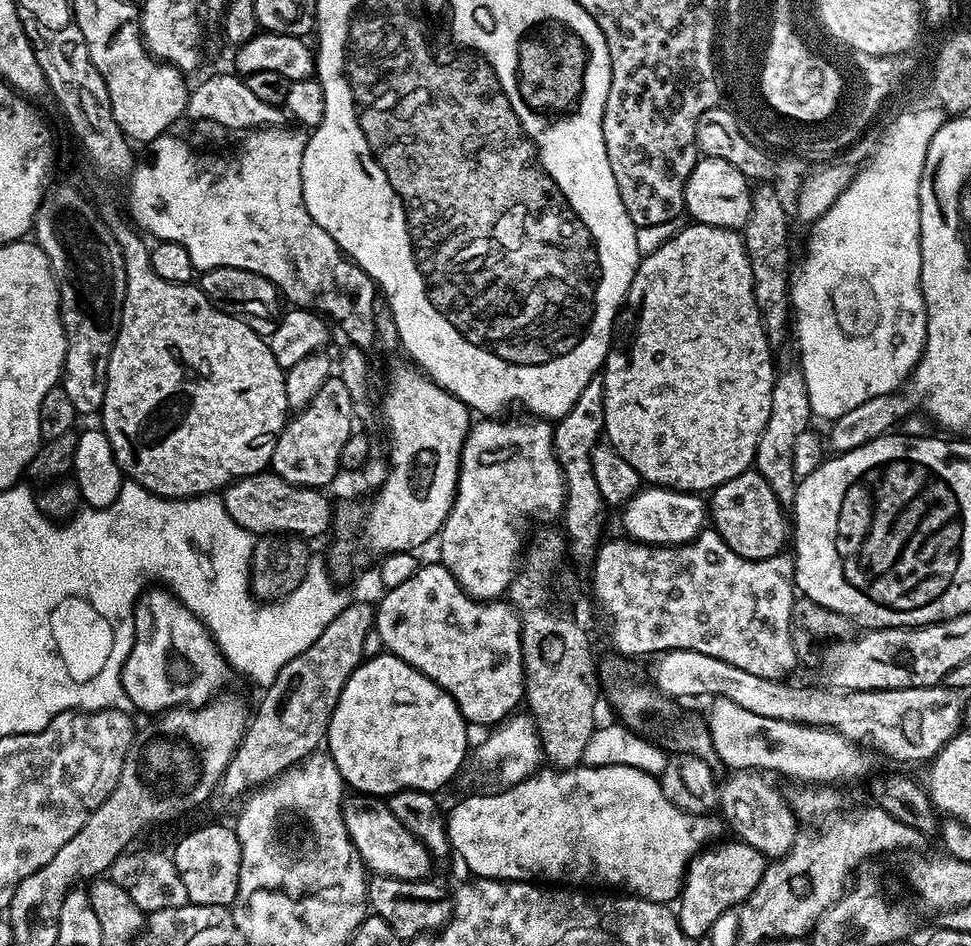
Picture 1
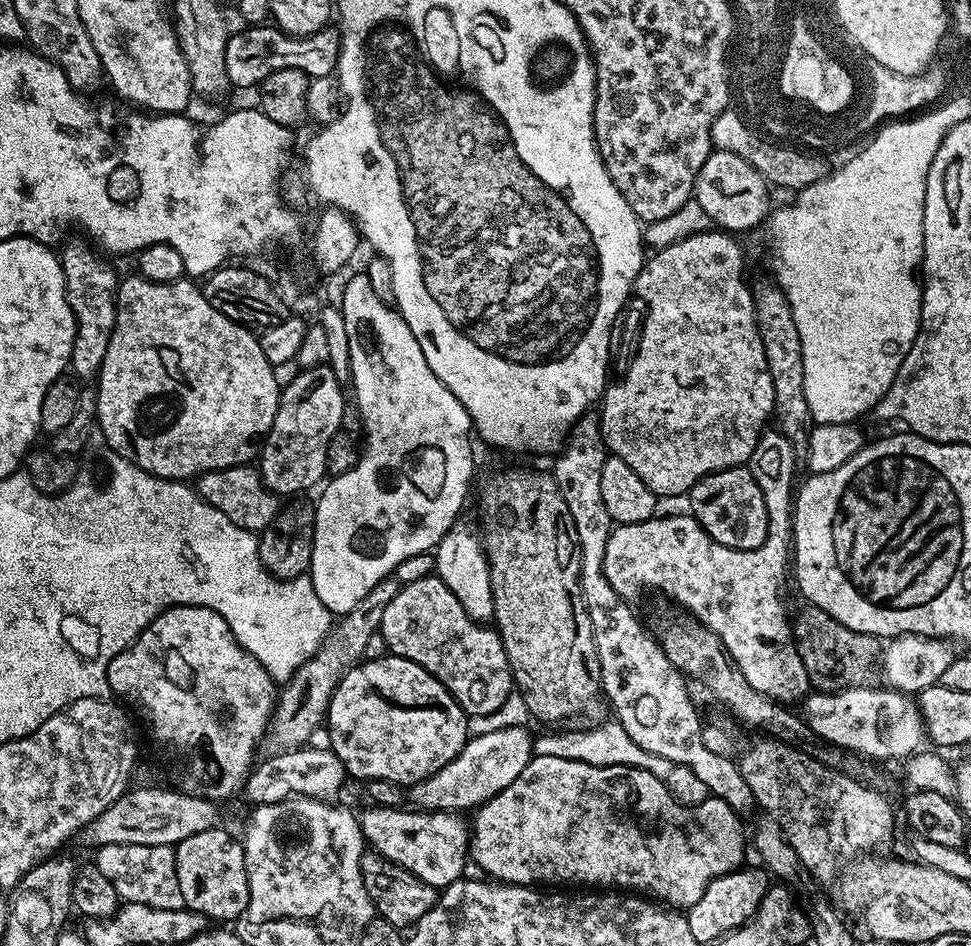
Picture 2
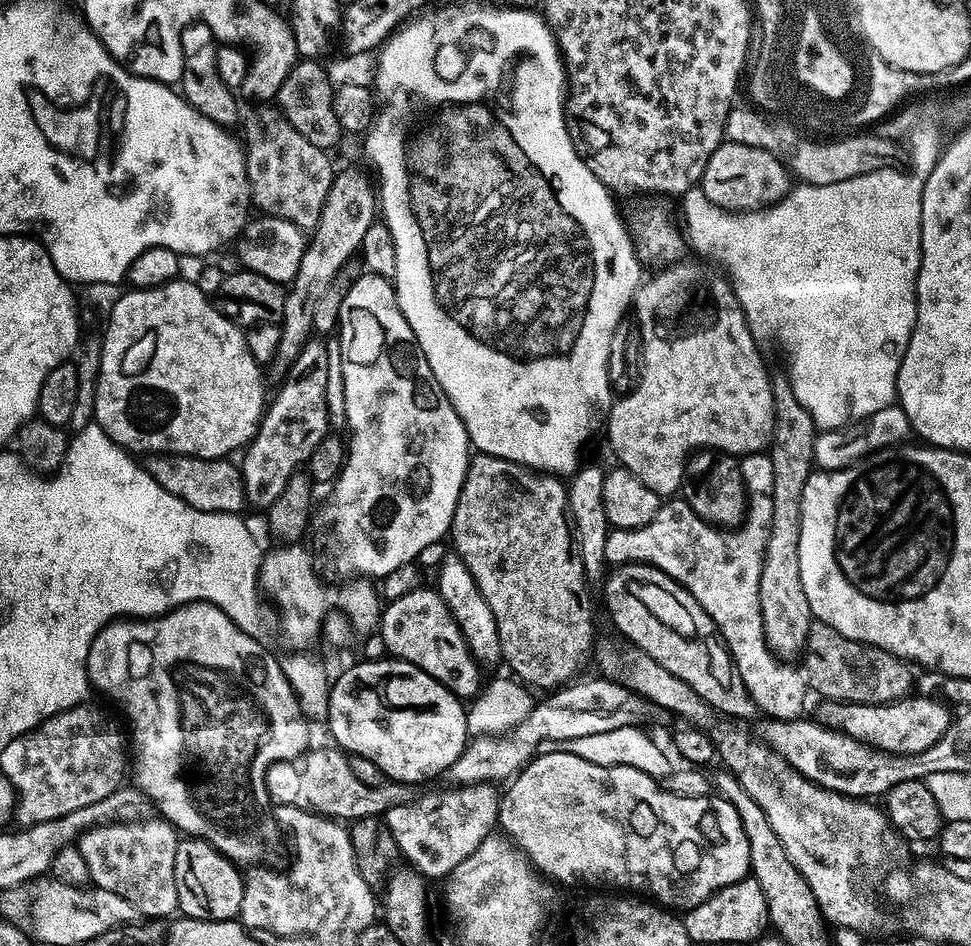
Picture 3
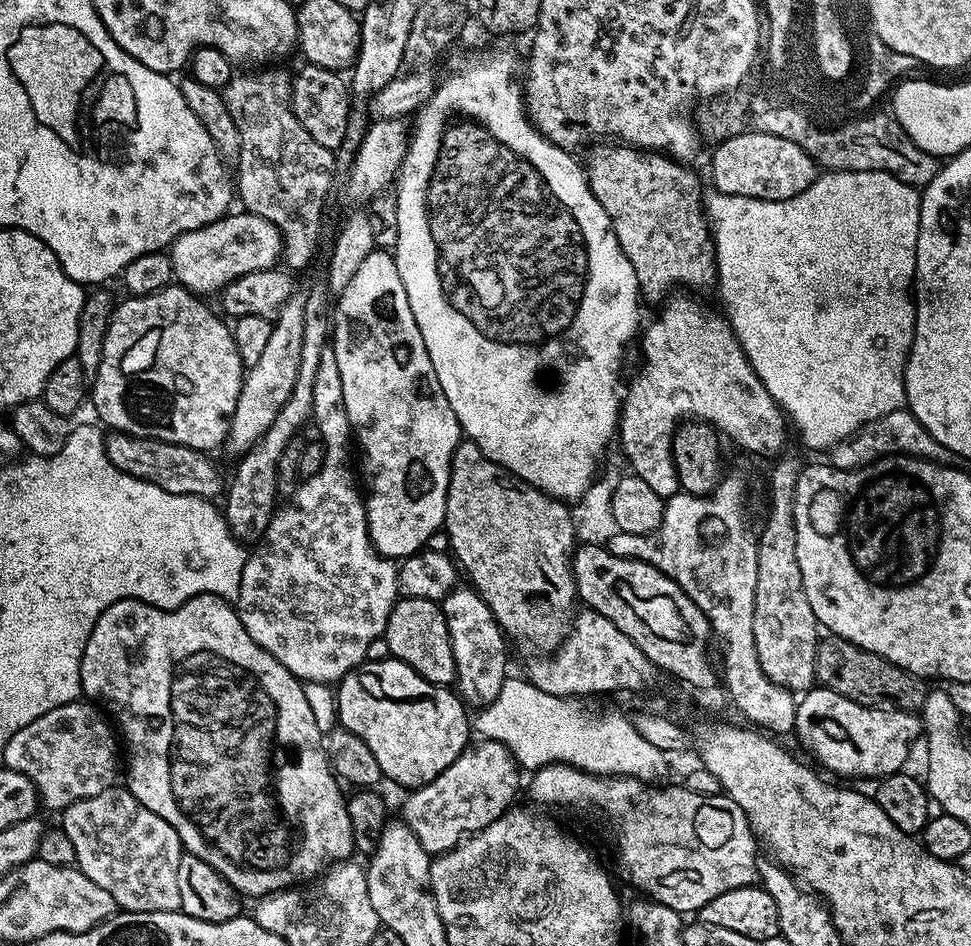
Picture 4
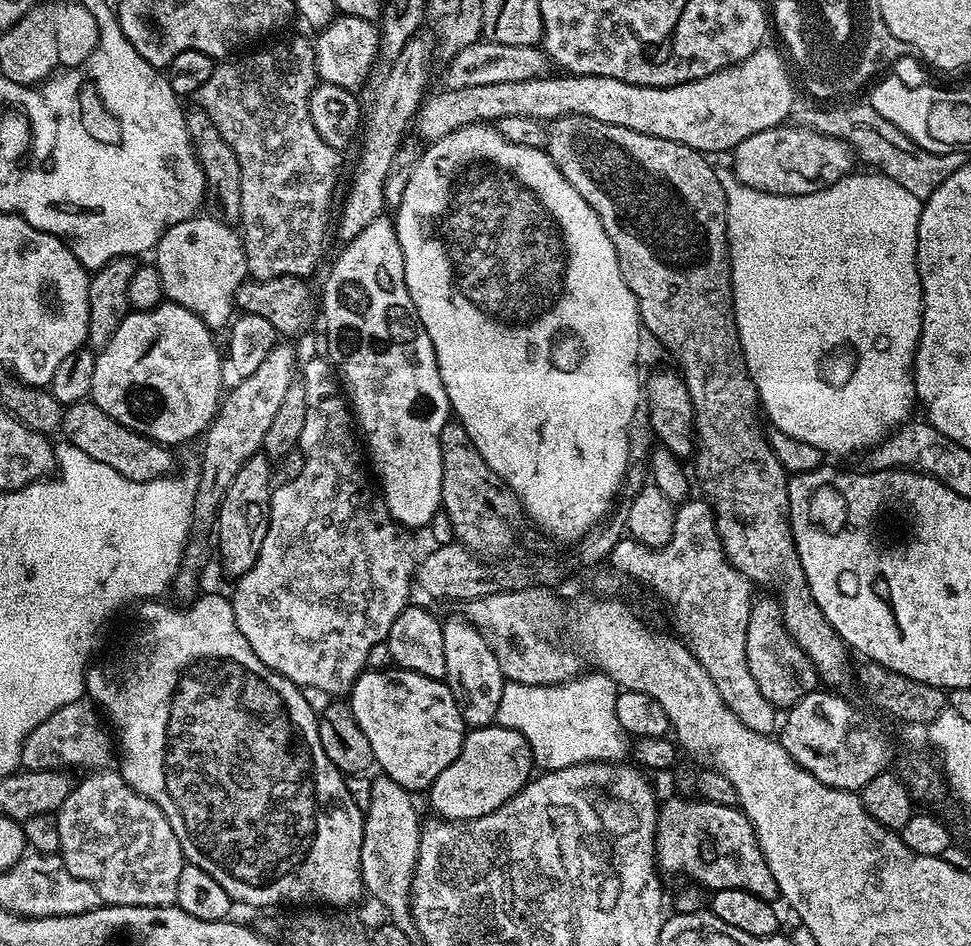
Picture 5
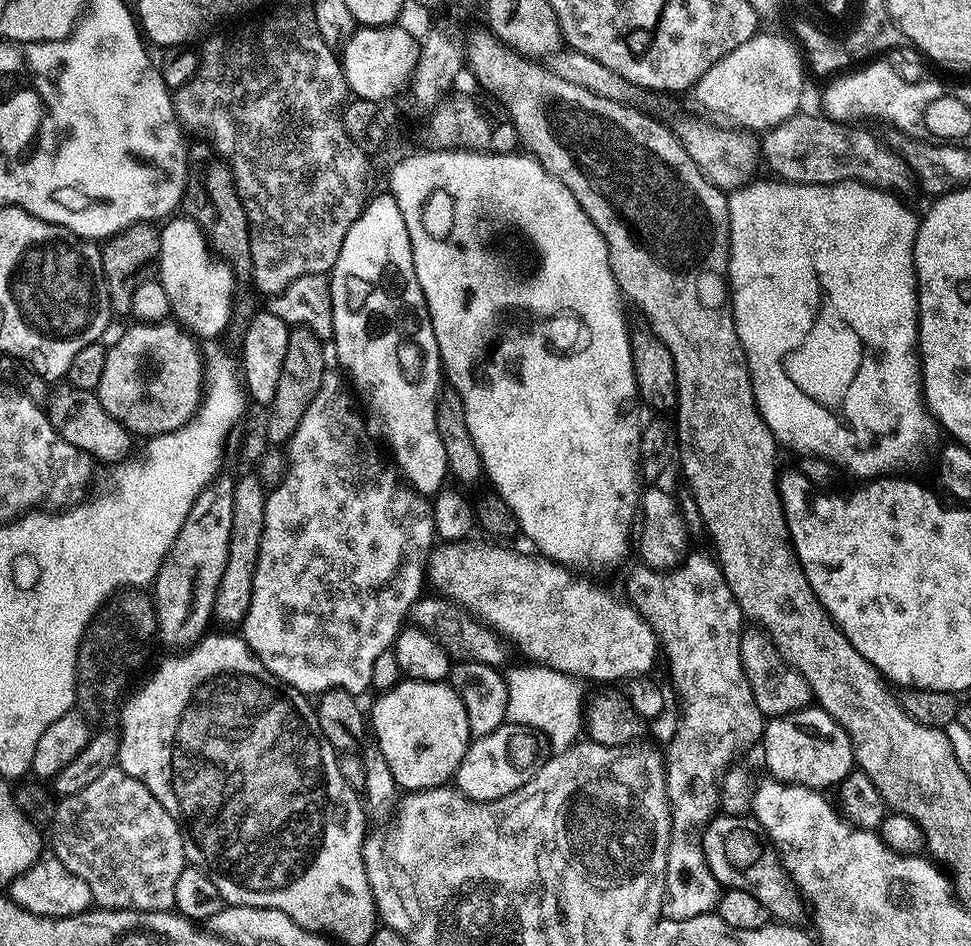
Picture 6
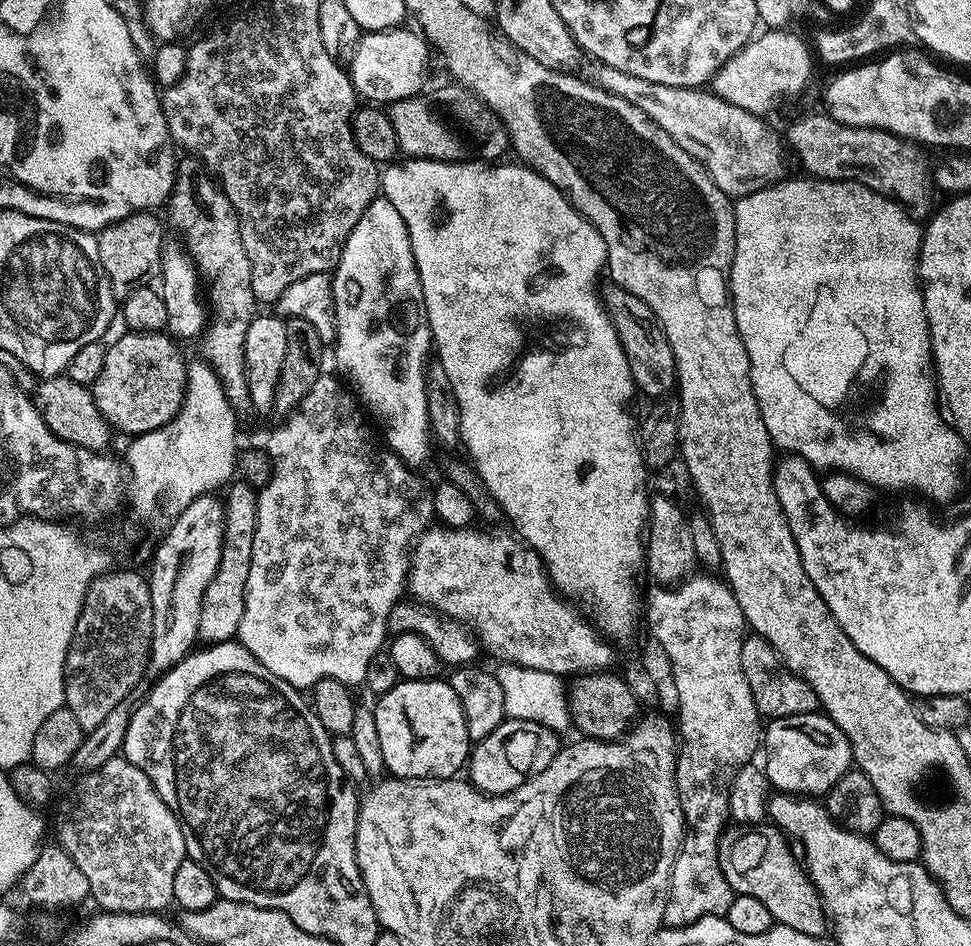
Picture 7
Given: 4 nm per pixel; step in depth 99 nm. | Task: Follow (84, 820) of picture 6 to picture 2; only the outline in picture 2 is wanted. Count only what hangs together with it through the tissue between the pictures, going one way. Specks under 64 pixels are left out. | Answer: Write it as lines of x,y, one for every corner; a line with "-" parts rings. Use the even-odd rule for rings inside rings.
101,844
95,849
94,863
118,890
121,901
145,904
158,910
178,910
184,907
182,886
178,886
176,850
171,844
142,846
141,844

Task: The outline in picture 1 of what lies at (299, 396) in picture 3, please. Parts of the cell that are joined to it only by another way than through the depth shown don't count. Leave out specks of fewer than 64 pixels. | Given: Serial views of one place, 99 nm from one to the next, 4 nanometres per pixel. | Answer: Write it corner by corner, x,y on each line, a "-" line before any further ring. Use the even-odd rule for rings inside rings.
330,378
322,390
314,394
312,401
299,409
285,423
280,435
275,437
271,471
286,482
303,488
327,489
327,484
335,478
336,472
341,471
342,446
346,446
352,435
349,391
340,379

